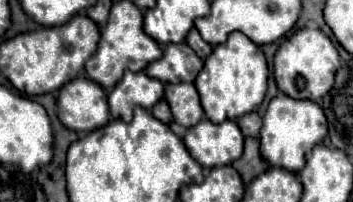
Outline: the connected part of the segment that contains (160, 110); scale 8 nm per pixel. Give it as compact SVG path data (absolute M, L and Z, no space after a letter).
M165 100L157 102L157 106L153 106L151 112L153 112L153 116L155 116L157 120L161 120L161 122L165 122L165 124L171 124L171 122L173 122L173 114L171 114L169 104L167 104Z

